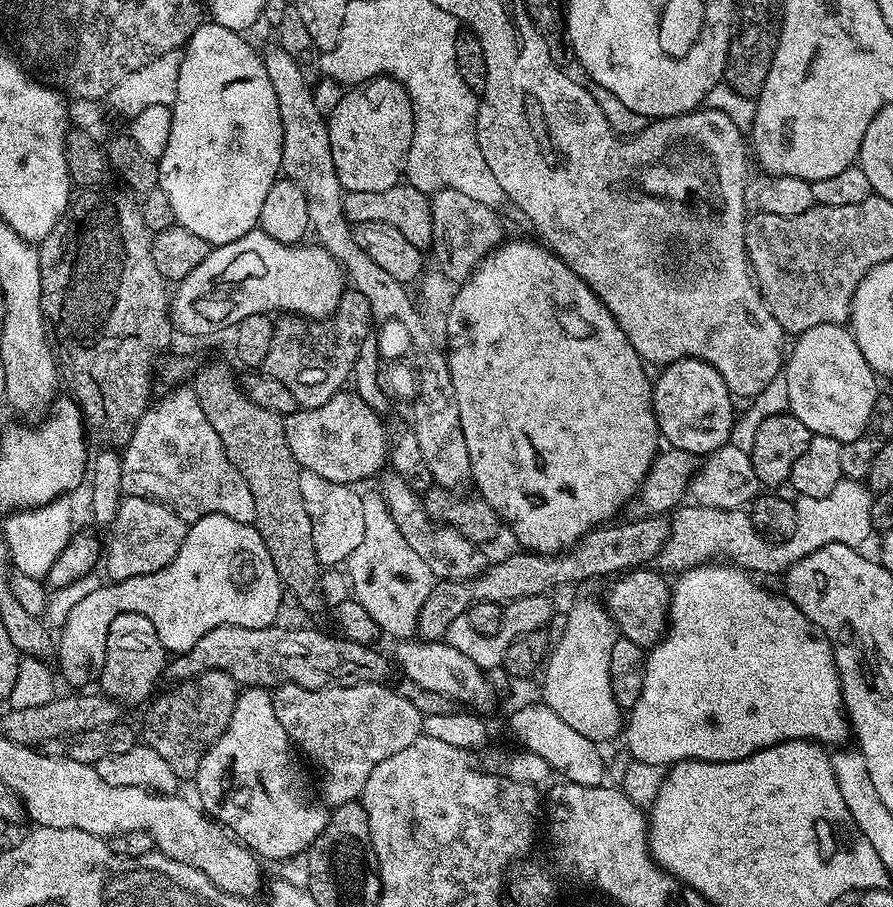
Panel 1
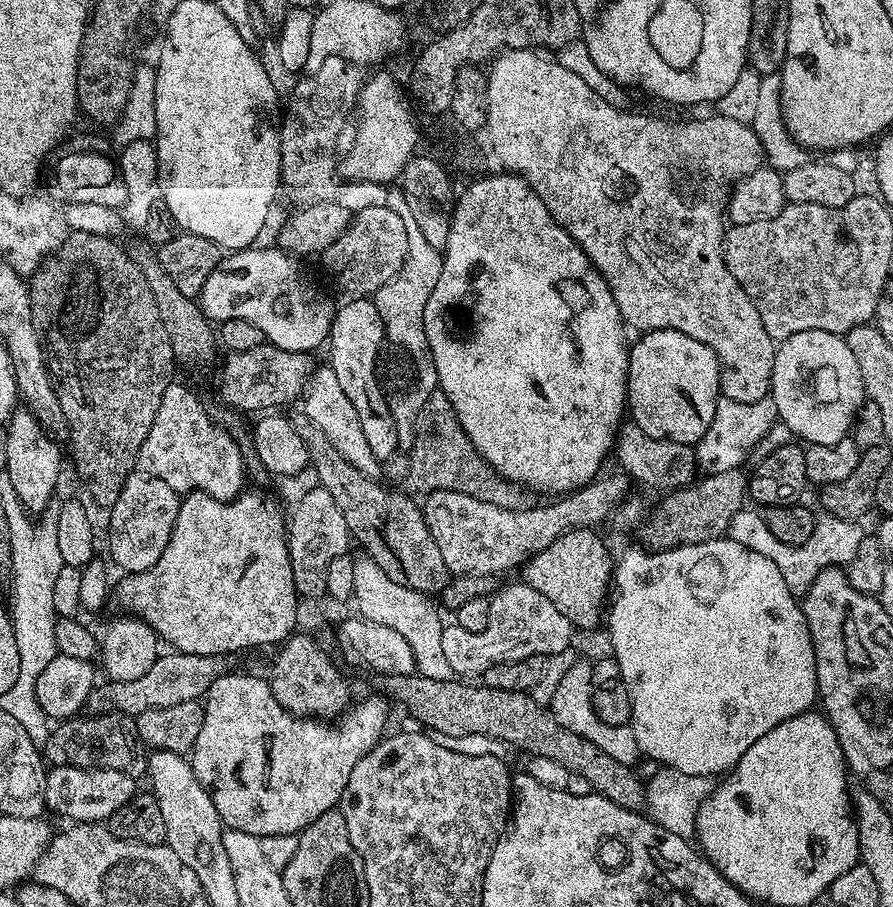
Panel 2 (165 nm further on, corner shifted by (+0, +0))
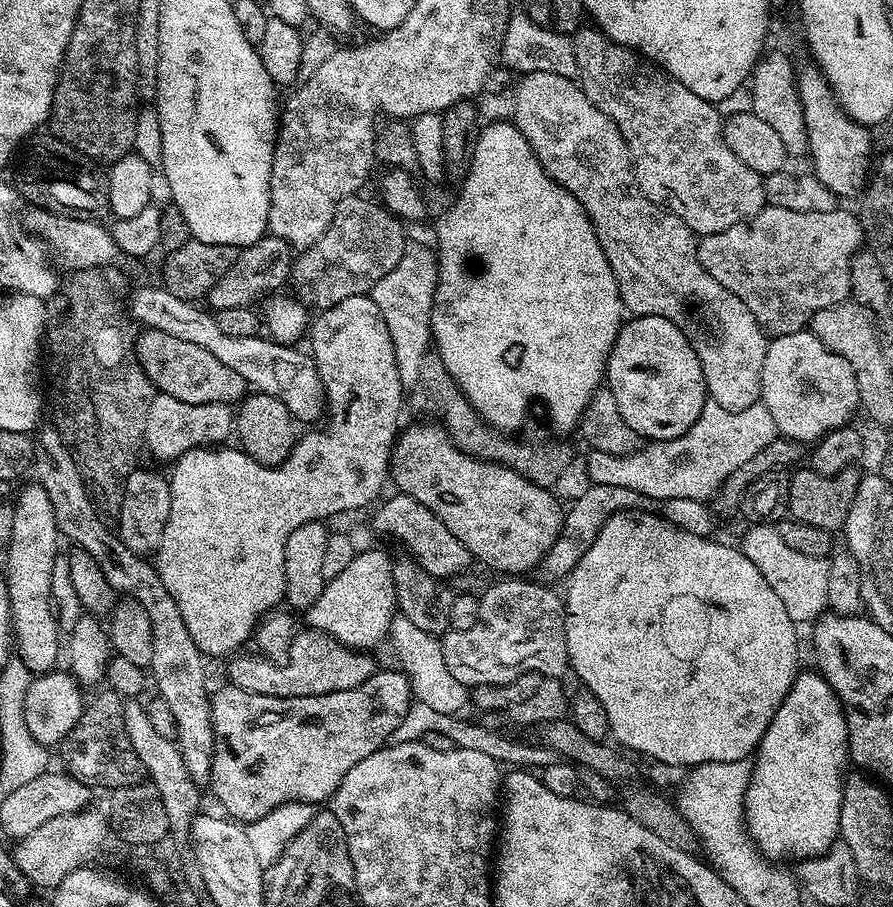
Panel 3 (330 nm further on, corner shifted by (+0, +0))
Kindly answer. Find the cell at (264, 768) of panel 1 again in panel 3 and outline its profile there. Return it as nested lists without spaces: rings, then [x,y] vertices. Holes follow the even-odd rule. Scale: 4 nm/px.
[[[378,670],[366,682],[362,682],[350,690],[331,692],[321,696],[267,696],[266,694],[254,694],[231,686],[223,686],[224,688],[218,689],[217,692],[215,689],[210,696],[212,702],[212,729],[214,730],[214,754],[212,755],[210,789],[212,788],[213,794],[216,795],[217,802],[225,808],[223,811],[237,822],[247,822],[258,818],[266,818],[266,814],[270,814],[270,810],[290,802],[302,802],[303,804],[316,806],[319,805],[319,800],[331,801],[332,795],[335,794],[342,782],[342,778],[346,774],[350,774],[353,766],[358,762],[362,762],[362,758],[374,754],[391,741],[394,730],[398,729],[399,723],[405,718],[409,706],[414,701],[412,683],[408,681],[403,671],[395,671],[384,672],[384,670]]]

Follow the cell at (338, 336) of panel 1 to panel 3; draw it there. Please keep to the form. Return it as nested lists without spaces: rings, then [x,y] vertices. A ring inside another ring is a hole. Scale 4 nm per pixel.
[[[144,330],[137,335],[134,347],[142,370],[152,380],[152,387],[157,393],[178,398],[178,402],[235,405],[249,391],[250,386],[242,374],[230,370],[226,362],[218,362],[210,350],[202,350],[202,346],[194,346],[194,342],[185,342],[171,334]]]

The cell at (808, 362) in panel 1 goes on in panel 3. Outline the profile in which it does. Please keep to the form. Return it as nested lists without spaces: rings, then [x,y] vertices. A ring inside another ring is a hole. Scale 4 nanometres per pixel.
[[[810,330],[769,339],[766,362],[762,362],[760,400],[770,410],[770,418],[774,418],[777,433],[797,442],[815,442],[827,432],[845,427],[851,421],[848,419],[860,408],[858,382],[854,378],[854,370],[850,370],[850,362],[829,350]]]

